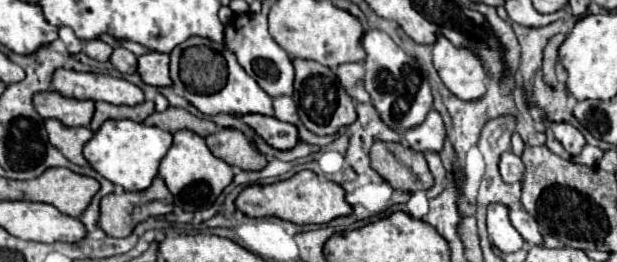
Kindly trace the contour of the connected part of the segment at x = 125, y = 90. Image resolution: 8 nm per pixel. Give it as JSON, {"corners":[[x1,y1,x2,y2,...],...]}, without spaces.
{"corners":[[58,68,54,72,52,88,66,98,76,100,104,100,110,104,126,104,136,106,146,100,144,92,122,78,114,78,108,74,90,74,90,72,76,72]]}

